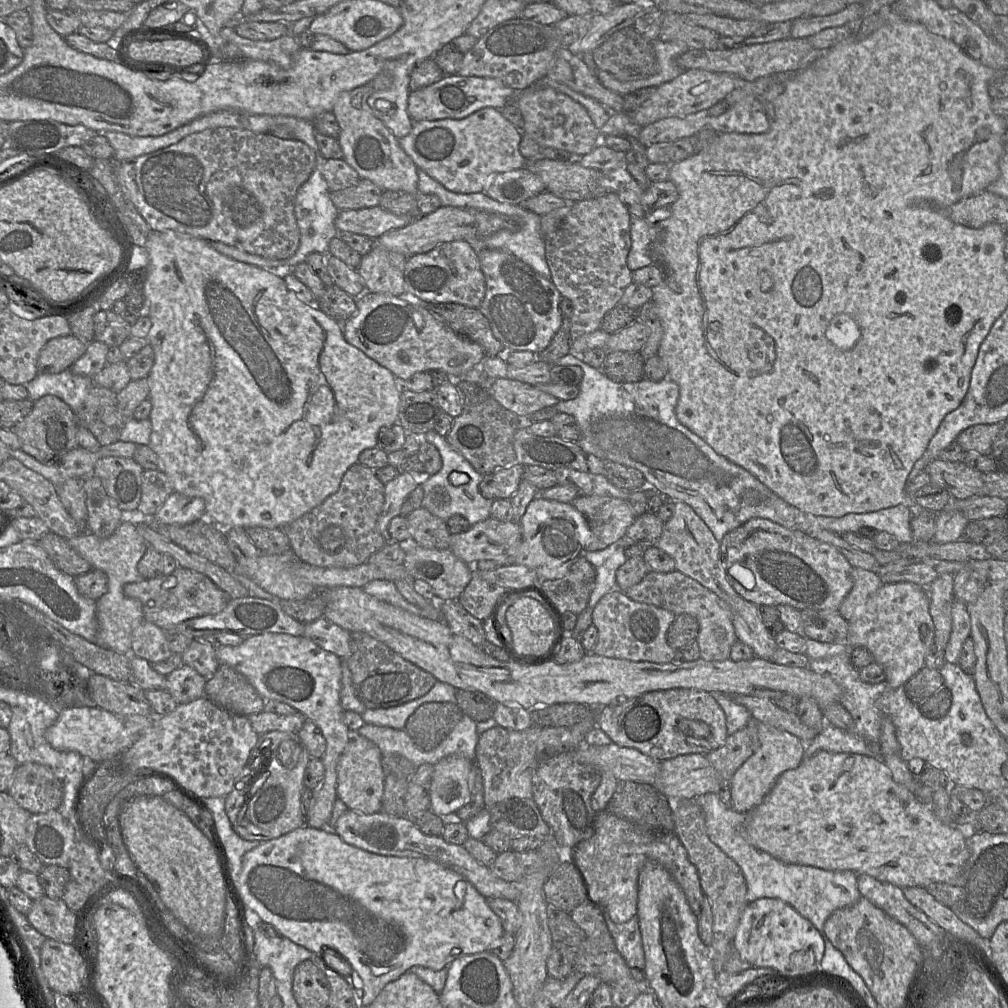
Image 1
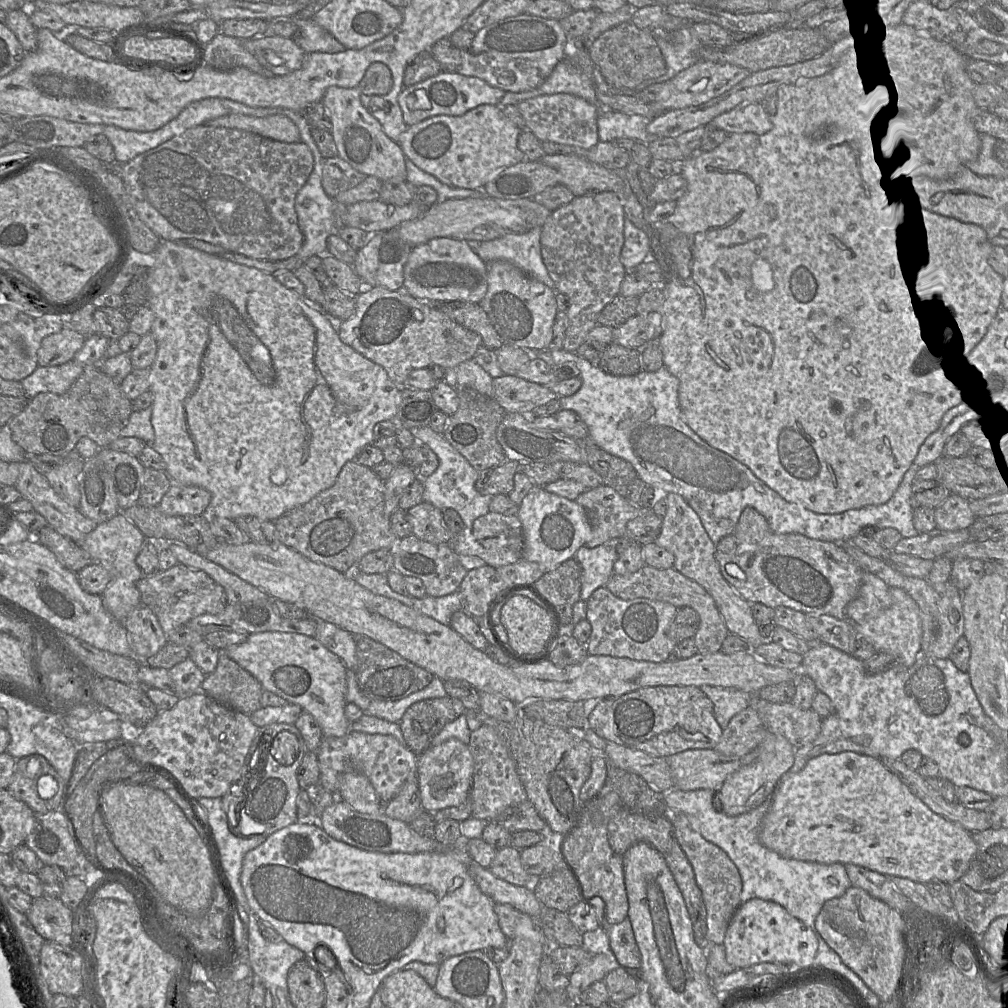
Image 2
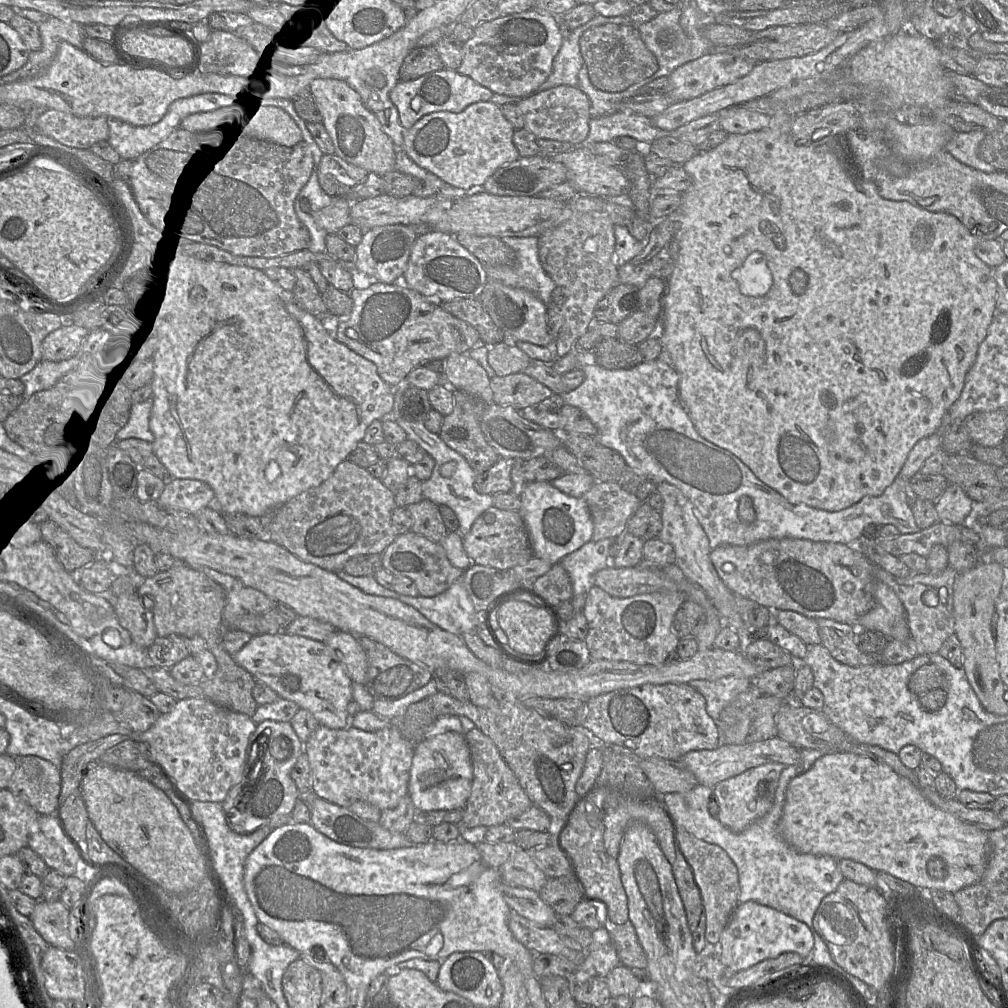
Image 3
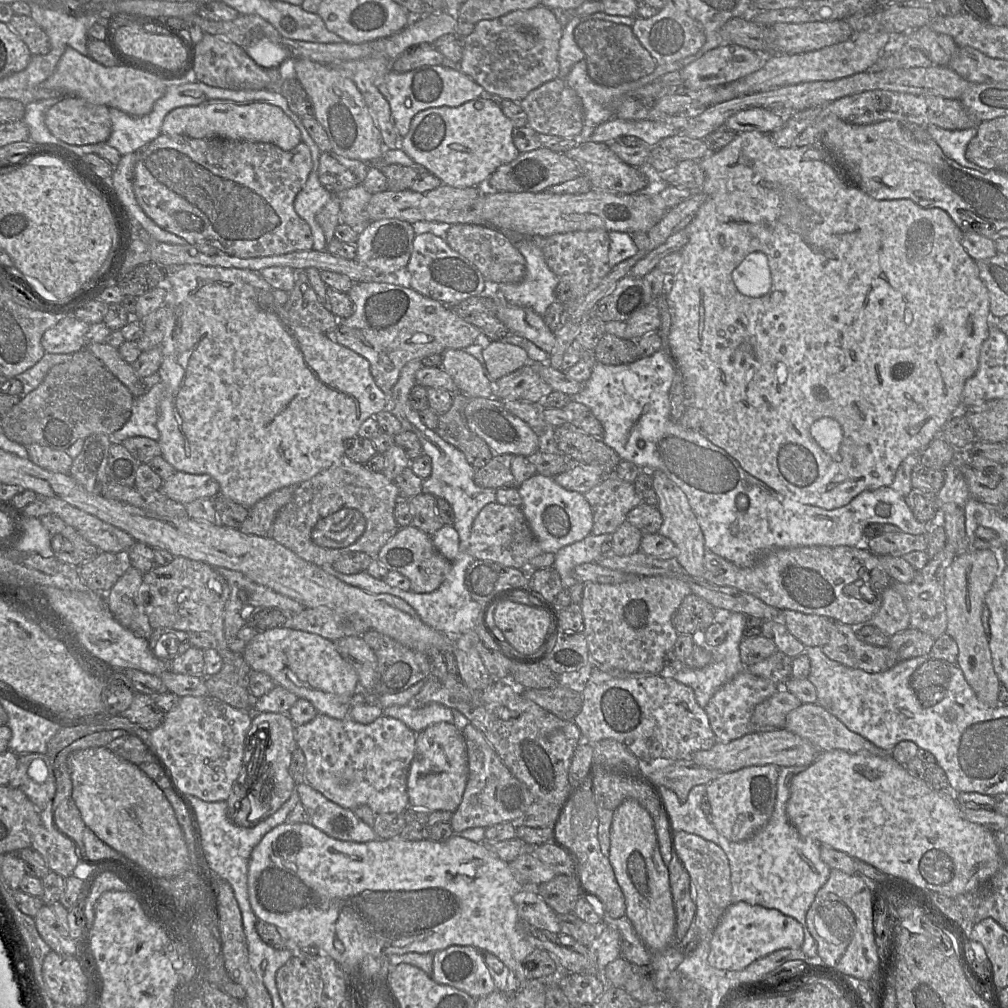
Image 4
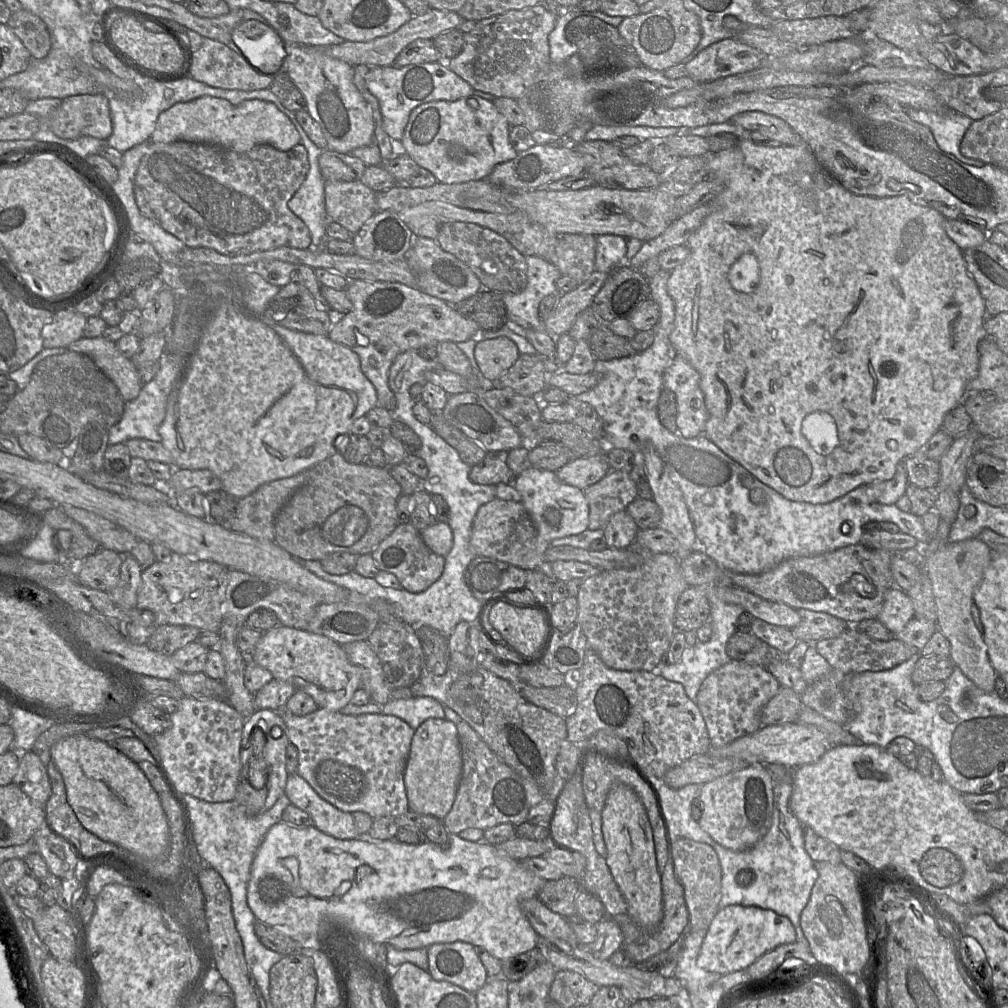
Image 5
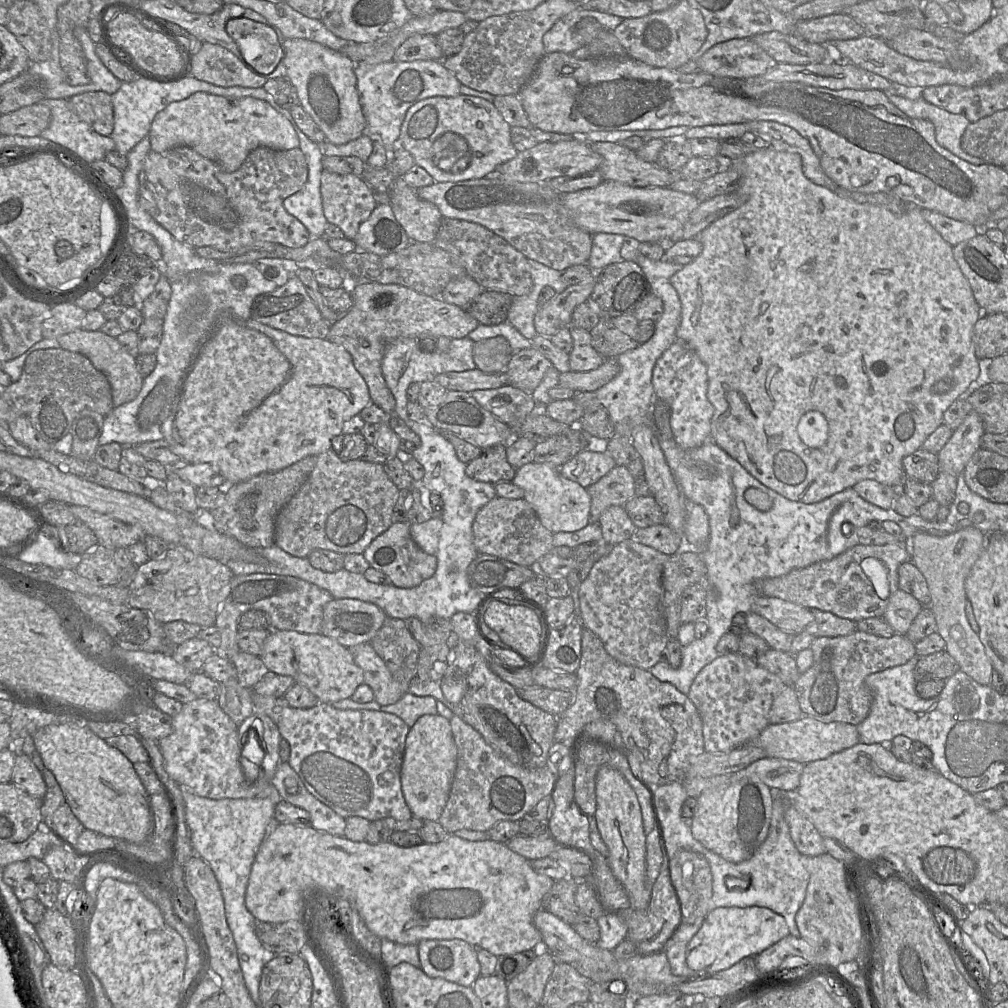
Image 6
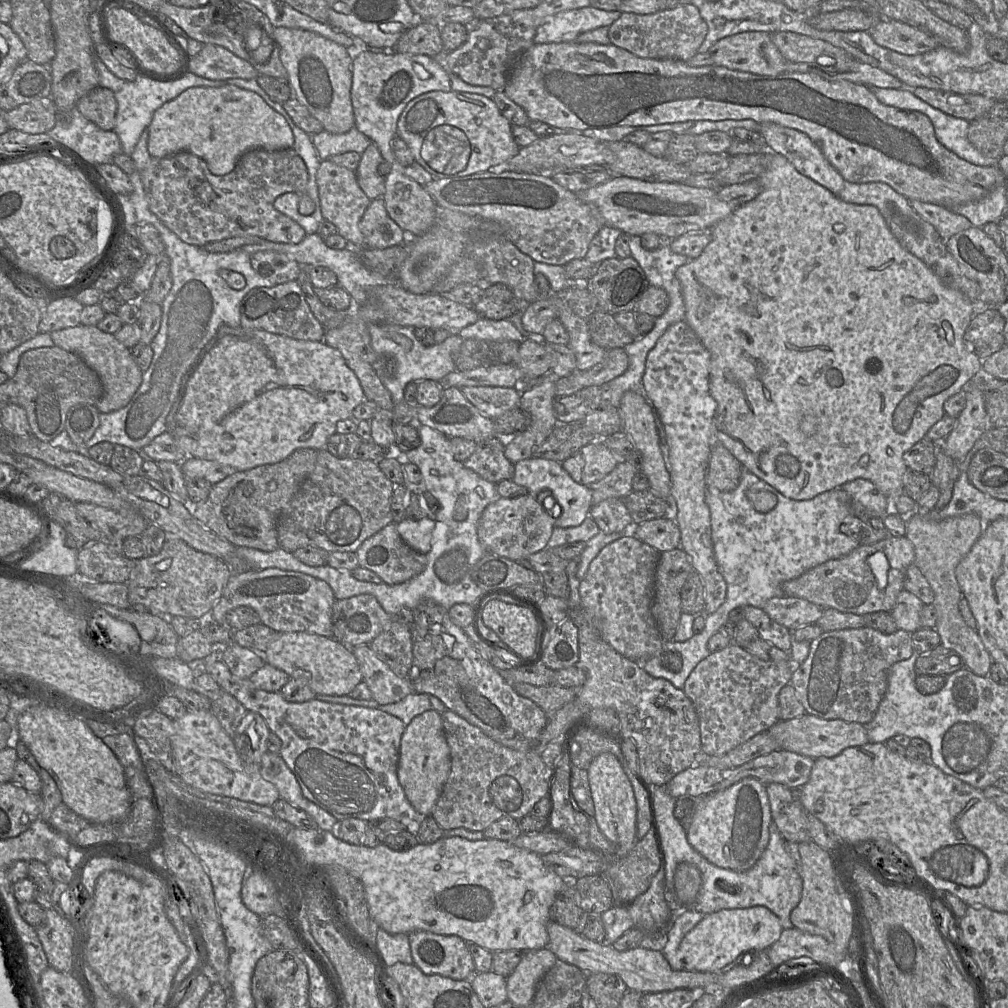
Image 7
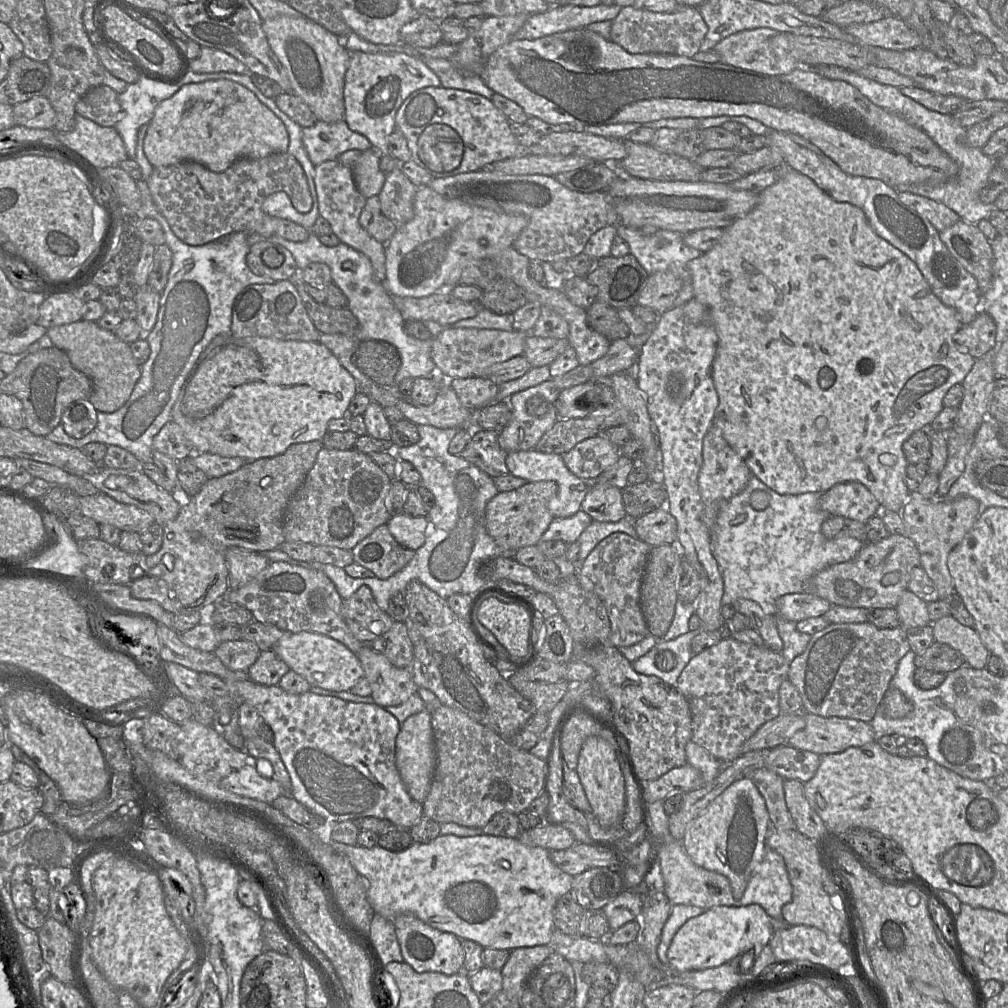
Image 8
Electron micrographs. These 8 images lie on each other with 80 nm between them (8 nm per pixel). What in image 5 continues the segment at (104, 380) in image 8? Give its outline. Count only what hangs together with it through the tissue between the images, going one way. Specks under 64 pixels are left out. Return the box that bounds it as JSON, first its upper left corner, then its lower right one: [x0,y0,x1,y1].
[67,336,143,402]

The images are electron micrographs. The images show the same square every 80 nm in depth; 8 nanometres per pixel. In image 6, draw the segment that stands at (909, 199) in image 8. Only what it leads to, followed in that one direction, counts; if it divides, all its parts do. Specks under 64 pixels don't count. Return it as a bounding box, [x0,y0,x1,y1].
[921,208,983,247]

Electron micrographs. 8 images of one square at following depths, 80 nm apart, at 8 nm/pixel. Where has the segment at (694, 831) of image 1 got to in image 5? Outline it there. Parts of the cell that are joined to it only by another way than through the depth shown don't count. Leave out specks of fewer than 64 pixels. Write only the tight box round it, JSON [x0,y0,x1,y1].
[672,838,722,931]

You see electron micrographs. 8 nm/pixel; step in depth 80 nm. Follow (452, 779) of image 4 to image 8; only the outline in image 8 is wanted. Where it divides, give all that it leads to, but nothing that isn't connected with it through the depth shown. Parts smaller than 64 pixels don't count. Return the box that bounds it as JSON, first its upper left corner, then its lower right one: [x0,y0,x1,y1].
[396,710,436,804]

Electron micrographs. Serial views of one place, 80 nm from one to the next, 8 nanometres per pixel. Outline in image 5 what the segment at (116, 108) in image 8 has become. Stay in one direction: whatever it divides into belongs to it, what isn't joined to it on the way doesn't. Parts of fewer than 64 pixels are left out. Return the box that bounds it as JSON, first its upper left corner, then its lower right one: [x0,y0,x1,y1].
[50,94,112,140]

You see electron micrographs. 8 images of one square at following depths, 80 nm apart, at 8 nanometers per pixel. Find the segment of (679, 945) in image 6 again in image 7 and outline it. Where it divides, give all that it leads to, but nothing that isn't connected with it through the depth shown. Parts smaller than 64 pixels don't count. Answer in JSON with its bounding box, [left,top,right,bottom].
[662,908,704,970]

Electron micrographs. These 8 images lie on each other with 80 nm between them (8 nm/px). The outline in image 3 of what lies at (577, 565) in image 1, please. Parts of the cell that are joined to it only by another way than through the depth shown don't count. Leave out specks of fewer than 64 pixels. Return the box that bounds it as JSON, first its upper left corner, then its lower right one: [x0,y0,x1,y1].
[531,563,574,605]

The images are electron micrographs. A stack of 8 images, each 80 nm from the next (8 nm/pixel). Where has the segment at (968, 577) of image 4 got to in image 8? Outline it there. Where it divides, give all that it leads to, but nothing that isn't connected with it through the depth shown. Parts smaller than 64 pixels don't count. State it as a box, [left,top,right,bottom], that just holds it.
[901,493,991,669]

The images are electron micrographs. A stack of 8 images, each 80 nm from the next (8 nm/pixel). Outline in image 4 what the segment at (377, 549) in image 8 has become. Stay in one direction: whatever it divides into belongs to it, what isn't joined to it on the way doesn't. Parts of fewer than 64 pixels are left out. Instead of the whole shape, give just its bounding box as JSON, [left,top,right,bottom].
[376,525,452,593]

